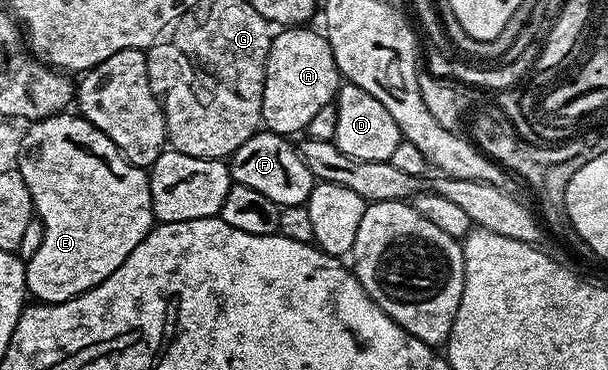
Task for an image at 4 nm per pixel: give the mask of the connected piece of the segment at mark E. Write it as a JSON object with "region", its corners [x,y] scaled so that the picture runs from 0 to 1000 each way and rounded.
{"region":[[[109,297],[95,303],[90,314],[81,314],[74,324],[53,327],[53,332],[39,349],[35,392],[31,395],[31,416],[28,419],[26,457],[38,470],[38,492],[44,492],[44,514],[51,514],[54,570],[64,605],[67,595],[67,651],[63,654],[61,673],[58,673],[49,692],[44,692],[41,703],[41,773],[46,797],[53,803],[56,814],[69,822],[110,816],[117,805],[123,805],[130,795],[150,784],[163,762],[169,762],[204,708],[209,697],[209,686],[215,686],[215,676],[222,676],[222,665],[229,665],[229,654],[235,654],[235,643],[255,605],[252,592],[248,514],[245,511],[245,481],[240,457],[225,454],[212,441],[204,416],[186,392],[183,373],[176,373],[176,362],[169,362],[155,335],[143,330],[138,314],[132,308],[122,308],[122,314],[118,314],[117,305],[118,300]]]}

